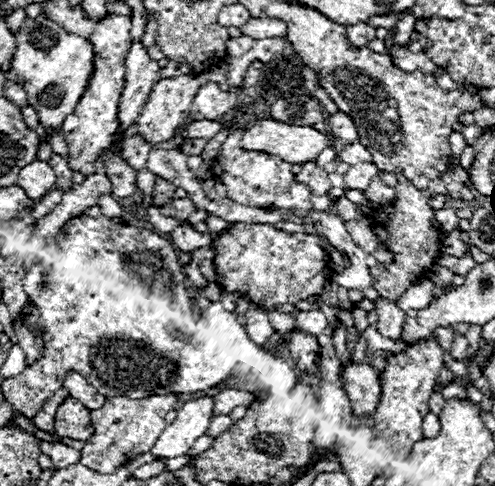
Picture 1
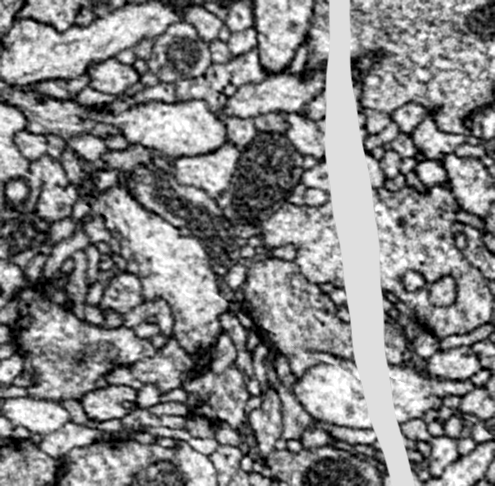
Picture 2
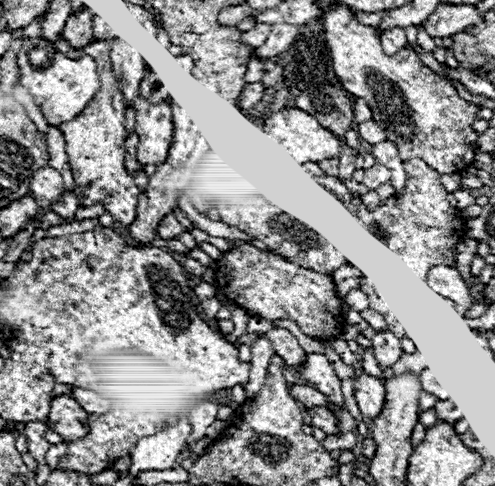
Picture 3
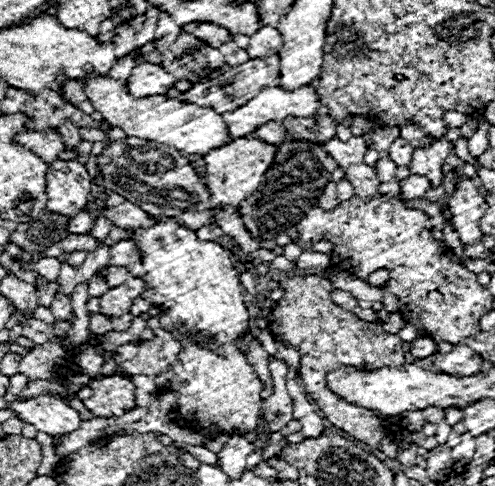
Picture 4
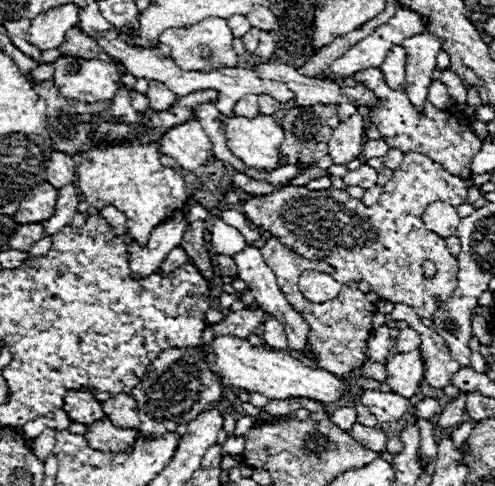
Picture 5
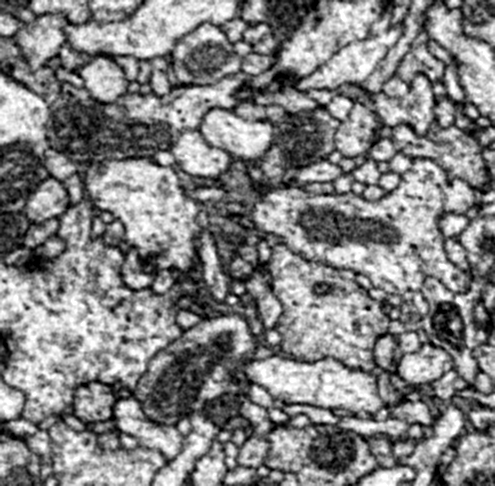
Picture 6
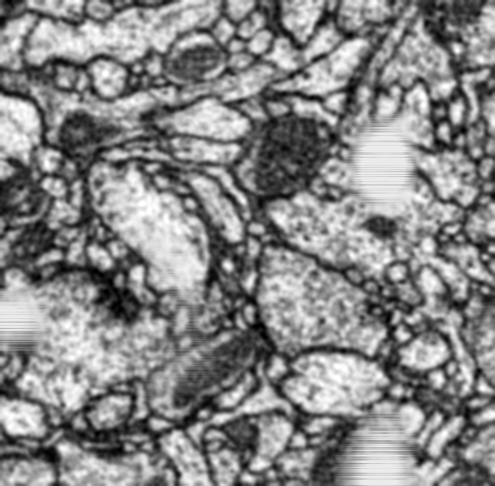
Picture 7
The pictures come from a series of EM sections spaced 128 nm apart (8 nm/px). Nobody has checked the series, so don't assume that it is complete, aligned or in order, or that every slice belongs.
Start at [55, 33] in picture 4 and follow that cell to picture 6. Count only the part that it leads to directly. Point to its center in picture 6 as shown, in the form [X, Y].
[168, 15]

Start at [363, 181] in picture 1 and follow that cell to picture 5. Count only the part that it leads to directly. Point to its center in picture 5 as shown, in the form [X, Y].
[366, 177]

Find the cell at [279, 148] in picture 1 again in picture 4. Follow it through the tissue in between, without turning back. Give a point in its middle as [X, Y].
[194, 129]

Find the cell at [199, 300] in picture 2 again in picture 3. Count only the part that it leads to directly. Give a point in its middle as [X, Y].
[95, 144]

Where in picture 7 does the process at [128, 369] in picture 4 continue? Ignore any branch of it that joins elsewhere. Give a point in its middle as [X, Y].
[176, 392]

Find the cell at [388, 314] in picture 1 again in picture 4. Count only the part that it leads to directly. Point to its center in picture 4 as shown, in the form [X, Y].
[422, 347]

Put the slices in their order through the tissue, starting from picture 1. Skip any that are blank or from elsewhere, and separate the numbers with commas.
1, 3, 5, 6, 7, 2, 4

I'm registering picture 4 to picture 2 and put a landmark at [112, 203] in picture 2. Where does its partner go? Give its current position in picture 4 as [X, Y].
[130, 206]

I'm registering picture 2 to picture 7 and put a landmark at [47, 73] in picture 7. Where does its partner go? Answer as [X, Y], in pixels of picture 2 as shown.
[31, 77]

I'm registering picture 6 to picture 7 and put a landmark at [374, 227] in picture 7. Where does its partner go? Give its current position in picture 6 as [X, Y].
[381, 230]

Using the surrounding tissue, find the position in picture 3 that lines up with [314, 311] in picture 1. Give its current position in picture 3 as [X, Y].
[312, 333]

